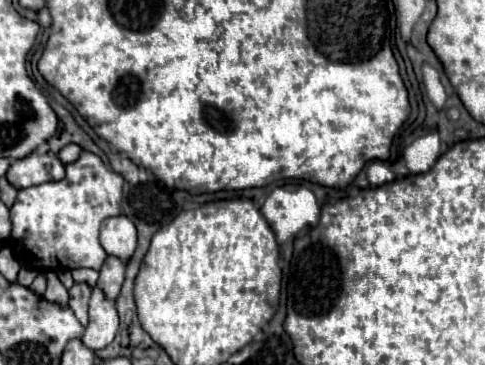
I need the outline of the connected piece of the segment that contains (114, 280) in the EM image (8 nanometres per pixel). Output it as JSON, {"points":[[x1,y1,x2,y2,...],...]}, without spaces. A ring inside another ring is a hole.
{"points":[[107,257,99,271,97,287,103,289,103,293,109,301,115,301,119,297,123,279,125,279,125,263,119,261,117,257]]}

